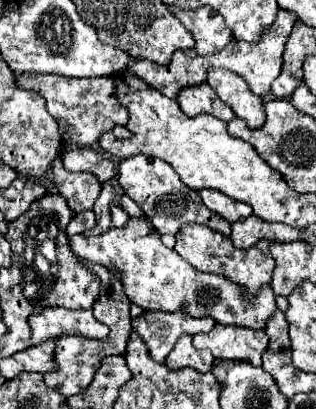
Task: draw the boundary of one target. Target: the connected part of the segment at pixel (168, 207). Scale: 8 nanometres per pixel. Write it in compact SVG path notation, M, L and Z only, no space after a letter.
M146 155L122 159L120 167L118 167L118 183L122 185L124 193L138 203L138 207L152 221L152 225L156 227L156 231L160 235L166 235L166 233L176 235L180 231L180 227L186 223L208 225L210 229L214 229L222 235L230 235L230 223L224 221L220 215L212 213L206 205L202 205L198 191L192 191L190 187L186 187L180 181L180 177L176 175L176 171L162 159L146 157Z

